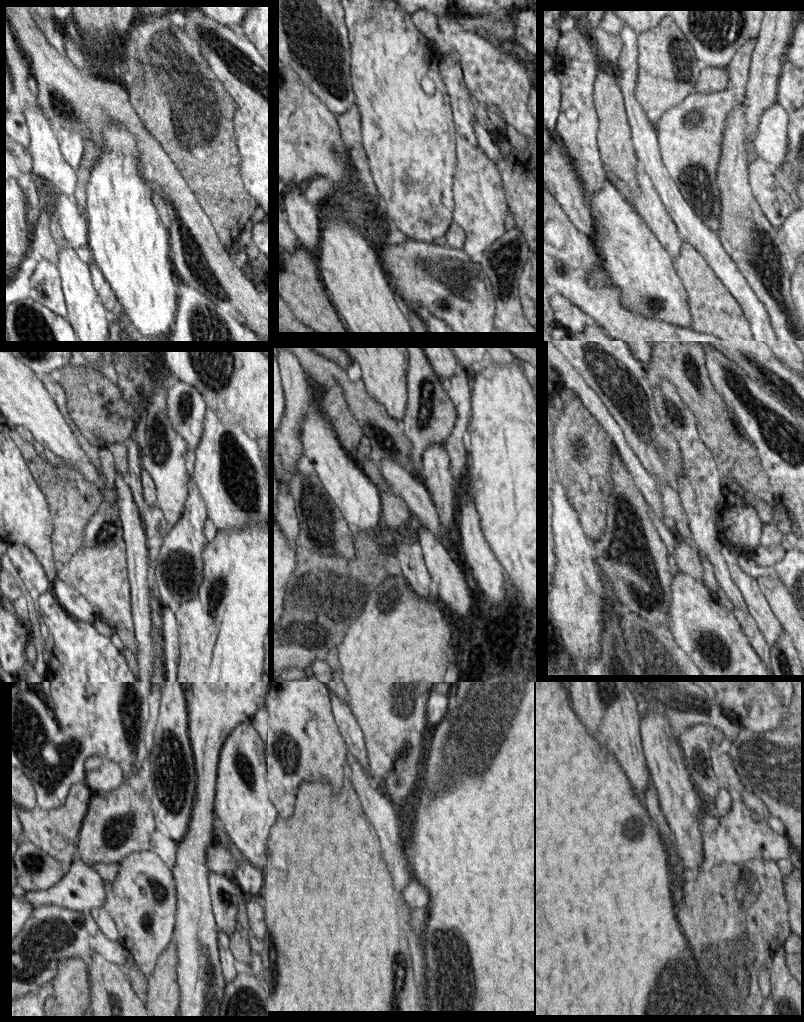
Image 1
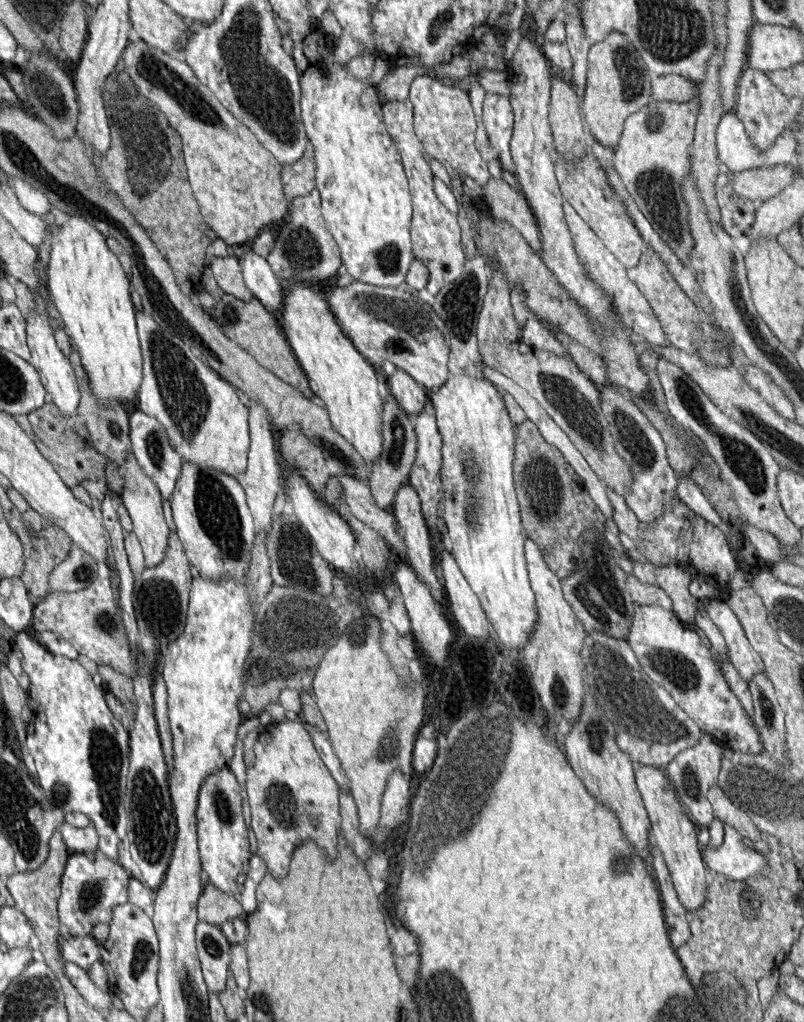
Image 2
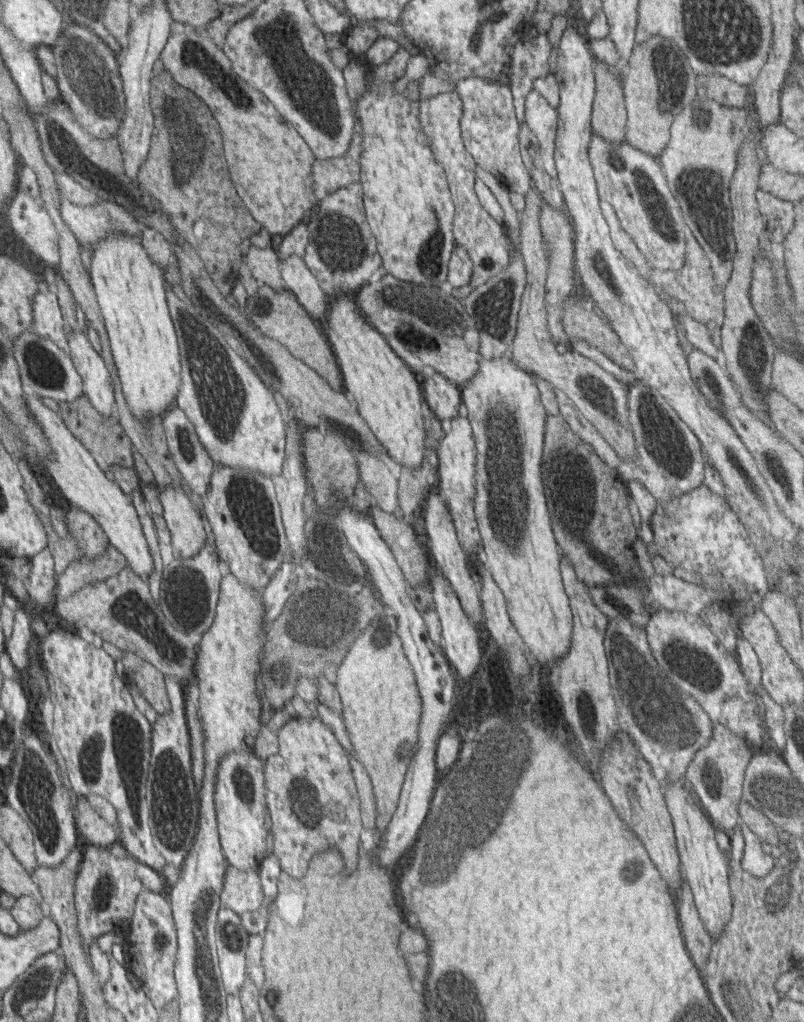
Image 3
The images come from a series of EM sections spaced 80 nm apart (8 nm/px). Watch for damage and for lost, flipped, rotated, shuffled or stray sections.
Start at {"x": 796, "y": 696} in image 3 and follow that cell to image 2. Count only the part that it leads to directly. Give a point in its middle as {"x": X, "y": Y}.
{"x": 747, "y": 660}

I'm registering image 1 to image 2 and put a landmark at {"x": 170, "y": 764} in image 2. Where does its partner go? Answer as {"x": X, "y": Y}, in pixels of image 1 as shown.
{"x": 192, "y": 713}

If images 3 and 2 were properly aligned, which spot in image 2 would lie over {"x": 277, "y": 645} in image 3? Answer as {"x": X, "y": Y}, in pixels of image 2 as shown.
{"x": 249, "y": 654}

